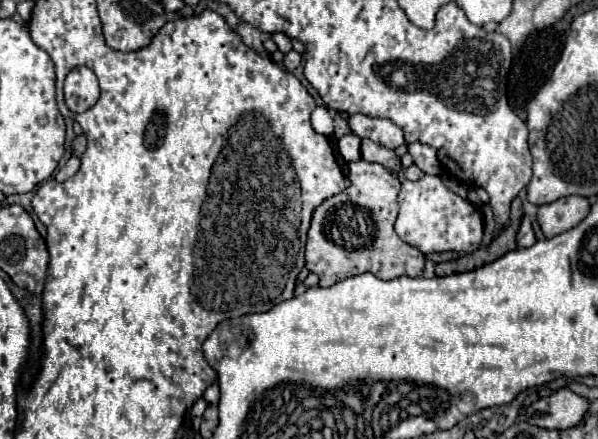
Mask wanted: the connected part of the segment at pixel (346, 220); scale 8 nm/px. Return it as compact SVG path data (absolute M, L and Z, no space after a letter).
M365 160L349 164L349 178L349 188L319 204L311 218L305 244L305 264L319 276L319 286L331 286L343 278L365 272L371 272L381 280L421 276L425 270L425 254L403 242L393 230L399 210L399 178L389 174L381 164Z

